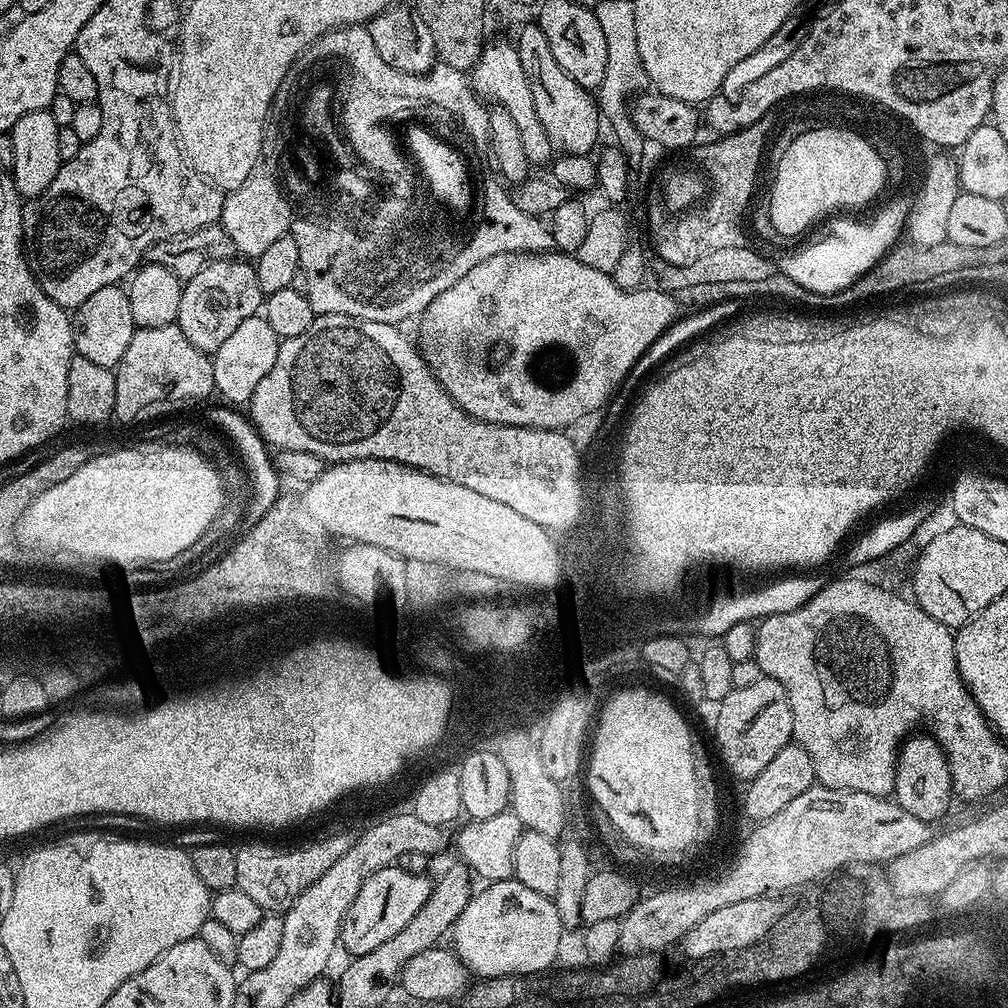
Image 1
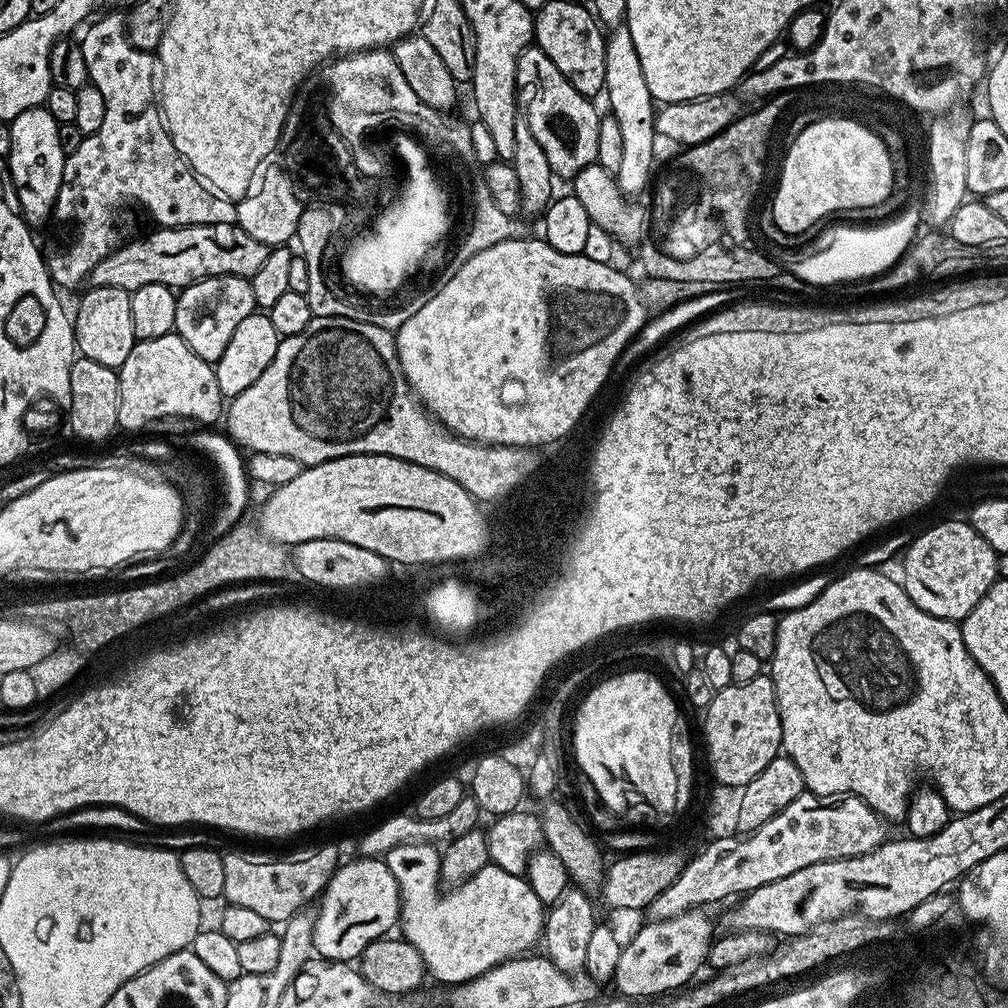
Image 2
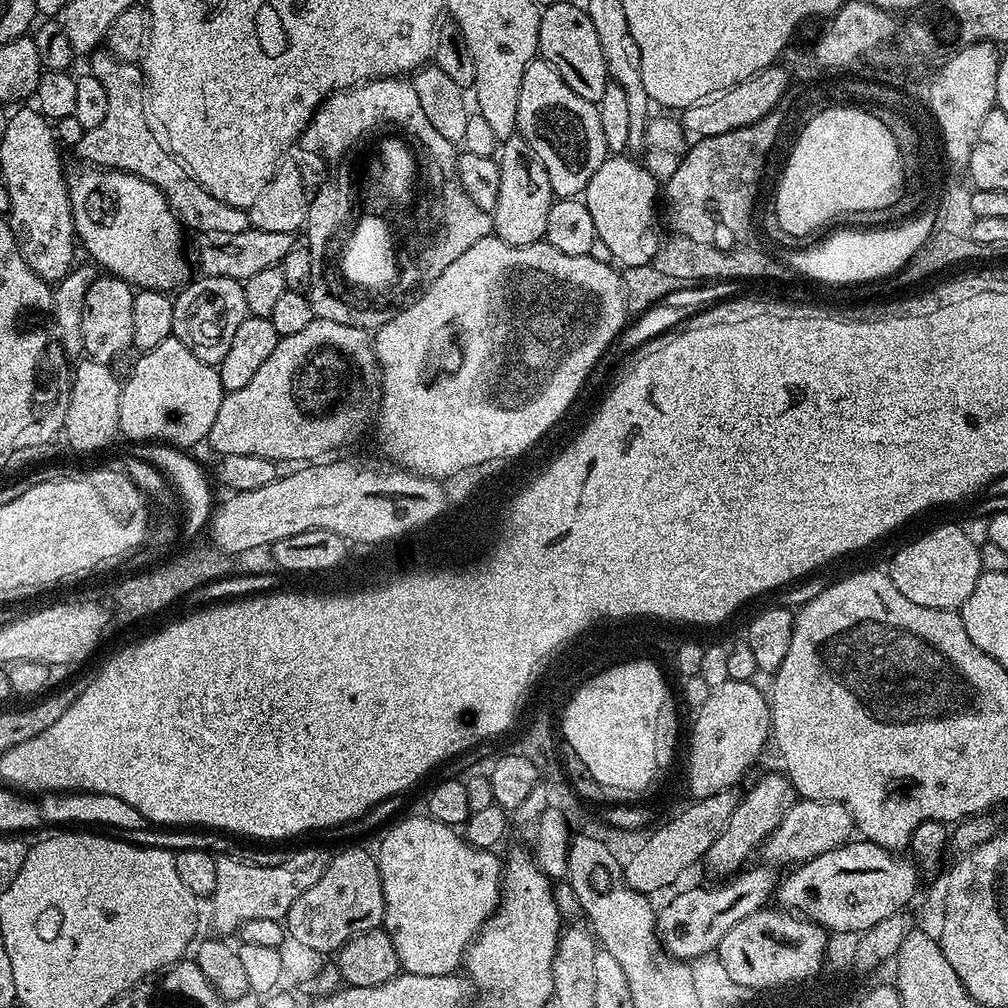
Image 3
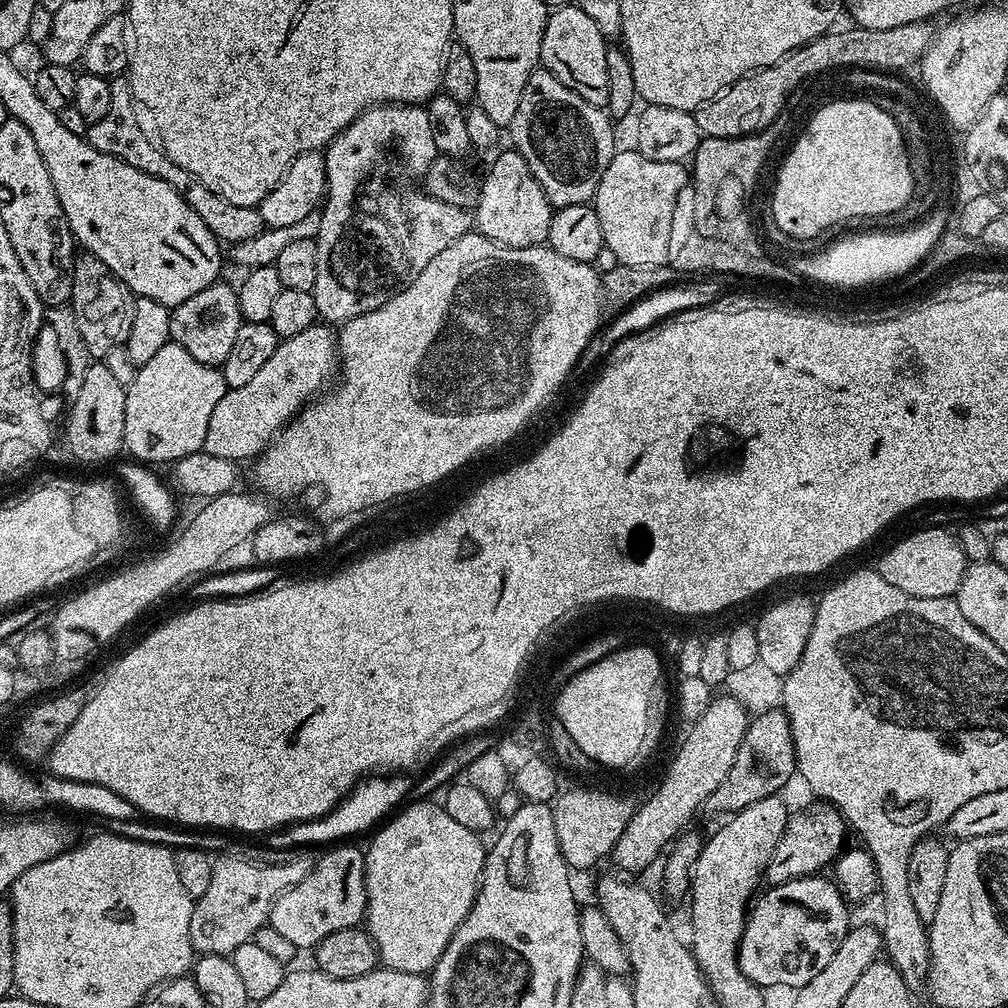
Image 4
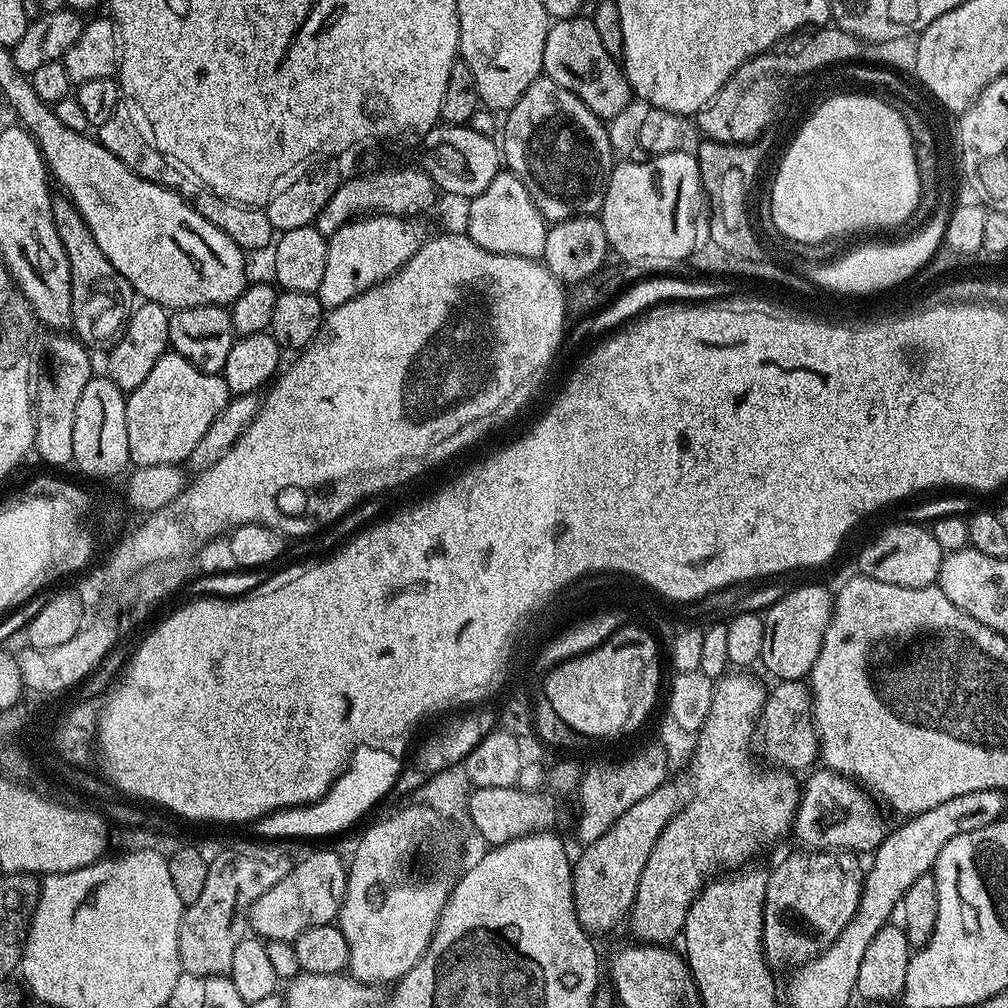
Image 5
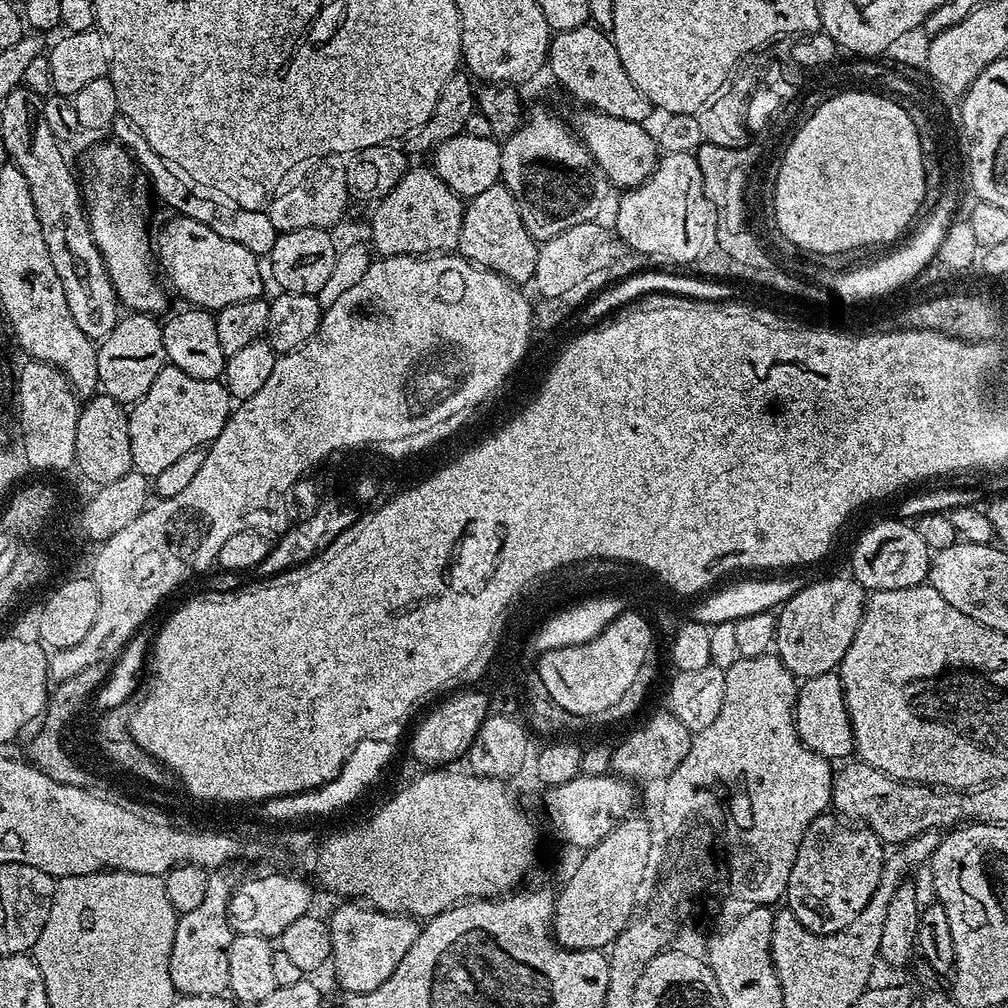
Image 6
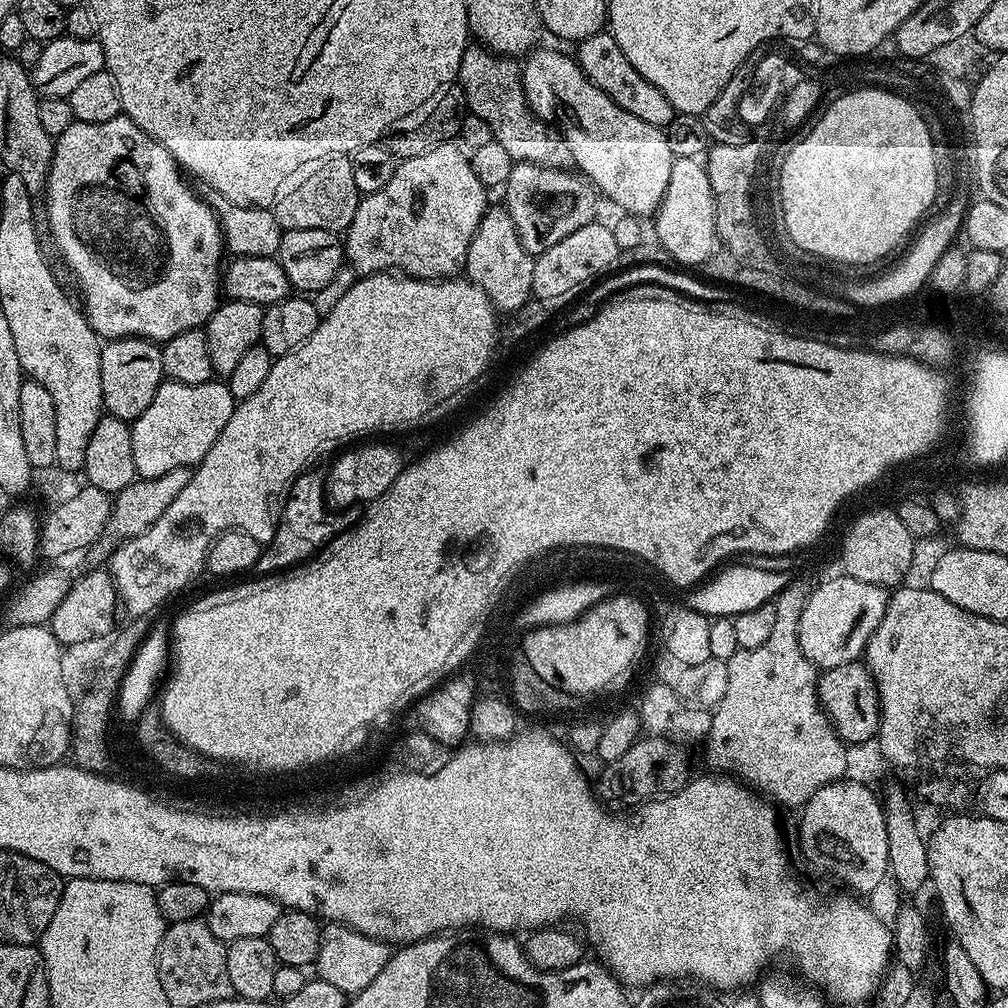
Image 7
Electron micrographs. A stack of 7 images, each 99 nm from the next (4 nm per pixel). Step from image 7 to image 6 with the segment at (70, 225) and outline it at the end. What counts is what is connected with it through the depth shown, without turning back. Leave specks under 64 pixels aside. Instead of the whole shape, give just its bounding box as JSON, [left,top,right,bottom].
[78,142,168,314]

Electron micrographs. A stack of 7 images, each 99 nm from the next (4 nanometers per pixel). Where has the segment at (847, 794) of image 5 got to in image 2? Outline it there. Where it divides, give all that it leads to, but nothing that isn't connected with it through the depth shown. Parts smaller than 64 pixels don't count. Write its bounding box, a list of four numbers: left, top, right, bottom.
[614,910,713,998]

